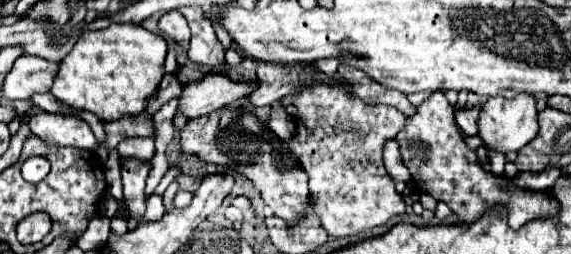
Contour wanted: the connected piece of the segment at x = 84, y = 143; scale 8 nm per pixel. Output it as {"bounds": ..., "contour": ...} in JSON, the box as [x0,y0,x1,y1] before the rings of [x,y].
{"bounds":[29,112,97,150],"contour":[[[37,112],[29,116],[29,128],[41,140],[57,146],[75,146],[75,148],[91,150],[97,144],[89,124],[75,114]]]}

